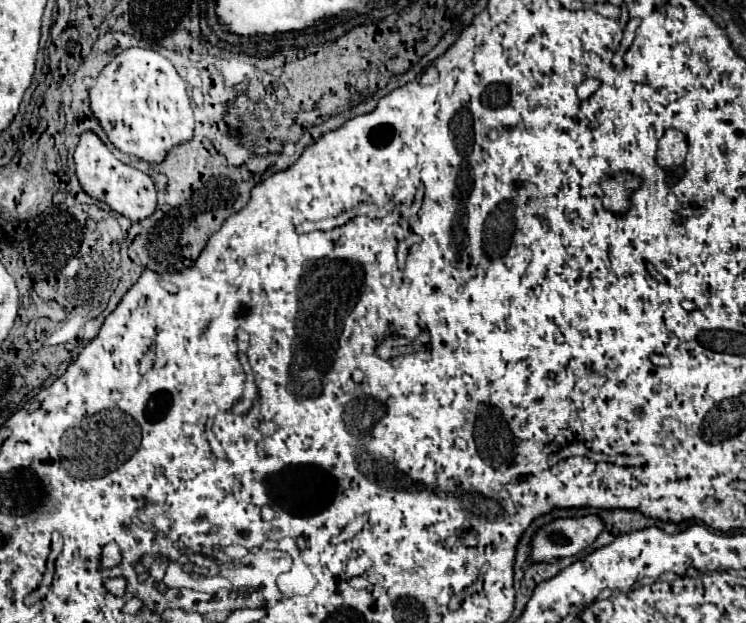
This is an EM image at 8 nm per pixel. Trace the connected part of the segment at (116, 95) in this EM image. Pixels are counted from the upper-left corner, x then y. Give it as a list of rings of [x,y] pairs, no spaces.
[[[128,48],[122,54],[118,54],[110,64],[104,66],[104,70],[90,88],[90,110],[104,128],[108,140],[118,150],[130,156],[140,156],[150,164],[164,162],[170,148],[194,136],[194,116],[192,116],[190,98],[186,94],[186,84],[178,76],[172,62],[150,48]]]

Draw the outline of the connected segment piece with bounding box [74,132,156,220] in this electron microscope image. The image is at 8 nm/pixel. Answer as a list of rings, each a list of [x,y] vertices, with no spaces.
[[[92,132],[82,134],[78,148],[74,152],[74,162],[76,162],[76,176],[80,180],[80,188],[94,200],[108,204],[114,212],[130,220],[144,220],[156,210],[156,190],[152,178],[114,158],[96,134]]]

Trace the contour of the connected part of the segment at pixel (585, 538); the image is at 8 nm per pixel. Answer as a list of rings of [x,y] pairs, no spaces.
[[[596,514],[578,518],[556,518],[534,534],[530,542],[530,562],[546,564],[558,558],[576,556],[588,548],[604,530],[604,522]]]

